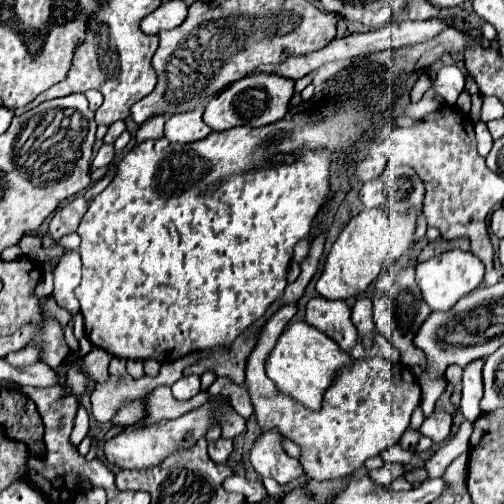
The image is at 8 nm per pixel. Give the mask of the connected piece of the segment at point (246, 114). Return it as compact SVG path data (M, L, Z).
M249 74L233 84L229 88L221 90L207 106L203 112L203 120L213 128L213 130L229 130L235 126L251 126L259 128L271 122L277 122L285 116L289 100L293 96L295 82L289 78L283 78L279 74Z

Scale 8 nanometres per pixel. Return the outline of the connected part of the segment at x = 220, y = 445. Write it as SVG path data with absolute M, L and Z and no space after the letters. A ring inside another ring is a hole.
M219 438L217 442L209 444L209 456L217 462L217 464L225 464L229 460L229 454L233 452L233 442L231 440L223 440Z

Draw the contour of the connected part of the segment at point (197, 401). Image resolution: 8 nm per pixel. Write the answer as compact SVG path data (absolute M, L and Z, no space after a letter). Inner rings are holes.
M161 386L161 388L155 388L147 398L145 398L145 414L139 422L141 424L153 424L153 422L161 422L161 420L169 420L169 418L179 418L183 414L187 414L189 410L197 408L203 404L203 400L209 400L209 394L207 392L199 392L197 396L193 396L191 400L187 402L179 402L179 400L173 400L173 394L171 394L171 388L167 386Z

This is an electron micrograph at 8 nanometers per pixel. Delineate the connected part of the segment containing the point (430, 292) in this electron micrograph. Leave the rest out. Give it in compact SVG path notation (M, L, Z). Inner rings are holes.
M457 248L457 250L449 250L449 252L441 254L441 256L433 256L427 262L417 264L415 272L417 272L417 284L423 292L423 298L429 304L429 308L433 312L449 312L463 296L471 294L483 282L485 264L473 252L463 252Z

